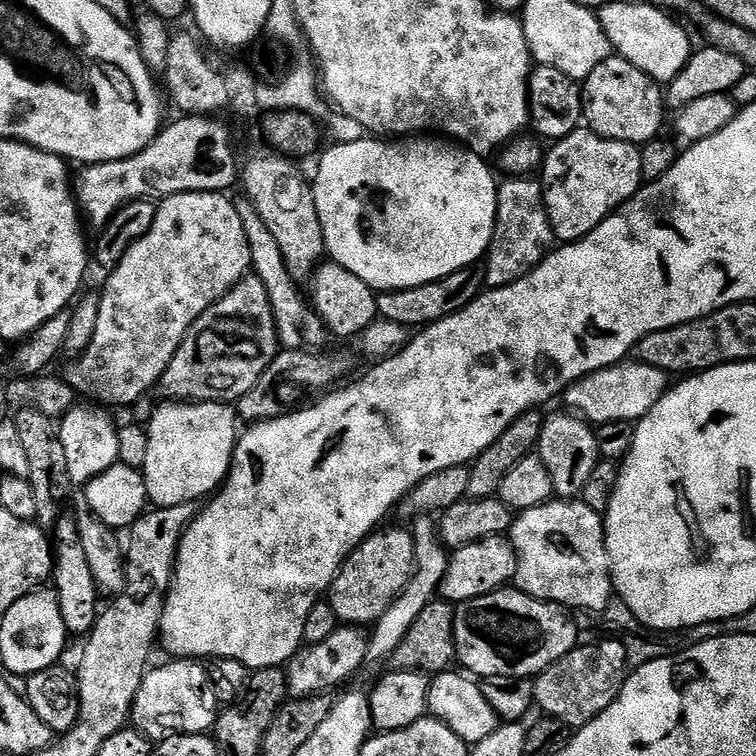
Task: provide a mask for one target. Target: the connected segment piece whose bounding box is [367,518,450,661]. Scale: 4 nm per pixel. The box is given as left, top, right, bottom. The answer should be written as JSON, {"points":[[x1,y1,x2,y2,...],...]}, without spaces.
{"points":[[420,518,415,521,416,525,411,525,410,531,416,542,416,571,412,574,412,581,408,587,401,592,400,596,390,607,384,611,383,616,376,621,368,636,368,657,369,661,384,661,391,657,392,651,399,646,402,638,414,626,414,618,422,614,422,610,437,595,440,587,440,579,444,576,444,571,448,569,449,553,440,542,438,528,435,523,432,524,428,518]]}

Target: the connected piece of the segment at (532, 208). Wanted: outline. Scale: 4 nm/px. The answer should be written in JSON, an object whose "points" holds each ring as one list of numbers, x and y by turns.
{"points":[[514,176,504,181,497,187,498,202,496,203,496,225,492,241,482,261,484,282,489,289,501,288,513,284,518,278,530,274,545,260,554,248,554,237,550,218,544,201,544,185,539,179,526,176]]}

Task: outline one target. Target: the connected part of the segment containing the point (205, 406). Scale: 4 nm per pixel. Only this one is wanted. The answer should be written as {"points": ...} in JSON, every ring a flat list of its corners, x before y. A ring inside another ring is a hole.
{"points":[[228,402,164,403,168,404,146,424,148,445,142,469,146,494,157,508,196,504,215,493,228,478,238,439,238,412]]}

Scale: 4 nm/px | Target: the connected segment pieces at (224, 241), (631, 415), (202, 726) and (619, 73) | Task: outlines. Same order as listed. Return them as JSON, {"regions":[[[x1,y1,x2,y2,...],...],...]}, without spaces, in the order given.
{"regions":[[[187,192,159,201,154,226,126,250,120,265,107,273,104,292,99,293,98,327,94,338,90,338,90,346,62,372,76,394,89,396,89,401,100,406,132,404,142,399,159,385,193,322,249,275,250,242,246,242,246,230,242,230,236,205,228,198,218,192]],[[621,362,612,364,588,376,575,380,563,393,562,400,569,404,573,413,579,414,593,426,606,422,635,422,641,420,670,387,669,373,658,370,649,364,639,362]],[[172,658,167,662,161,668,149,667,144,673,132,702,131,723,136,731,156,742,177,734,211,733,218,715,218,701,208,668,192,658]],[[611,55,606,62,594,66,594,70,582,81,583,123,597,132,602,138,614,138,618,142,630,142,637,146,649,144,661,135,660,127,664,124,666,96,661,85,650,79,638,66,626,62,618,55]]]}

